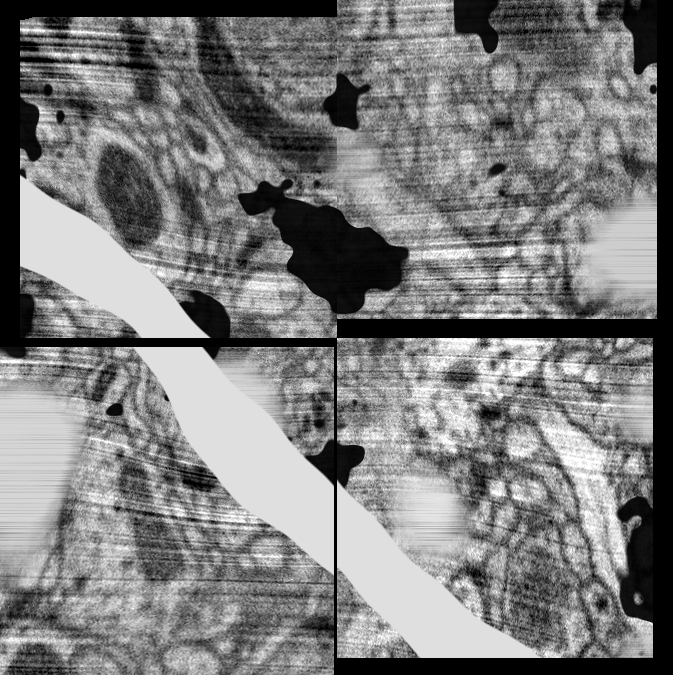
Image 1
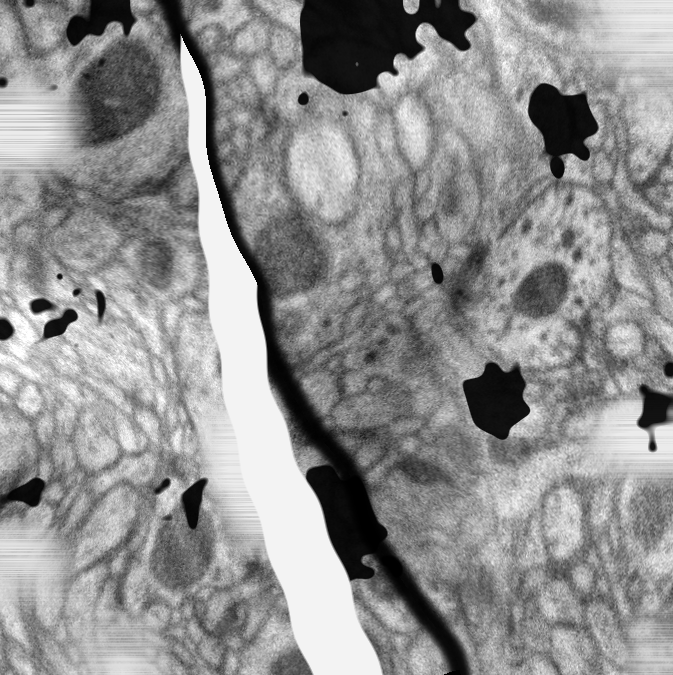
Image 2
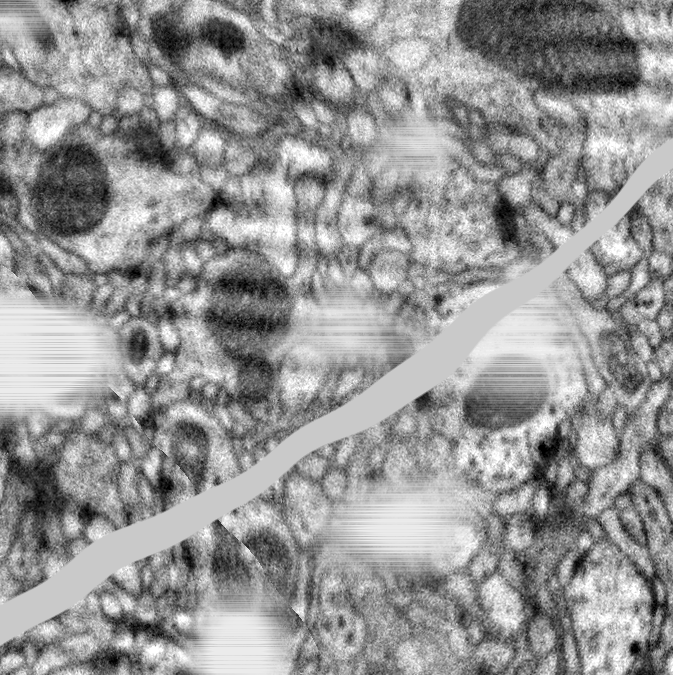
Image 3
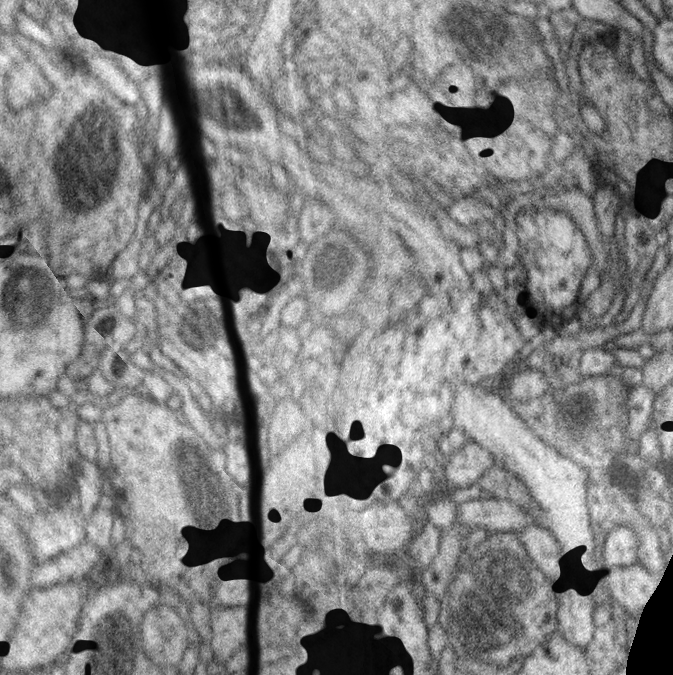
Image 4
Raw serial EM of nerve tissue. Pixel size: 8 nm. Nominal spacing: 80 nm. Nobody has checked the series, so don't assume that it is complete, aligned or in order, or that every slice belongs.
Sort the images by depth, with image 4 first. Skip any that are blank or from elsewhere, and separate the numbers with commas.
4, 1, 2, 3

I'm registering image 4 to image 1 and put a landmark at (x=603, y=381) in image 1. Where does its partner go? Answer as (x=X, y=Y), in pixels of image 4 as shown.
(x=572, y=399)

